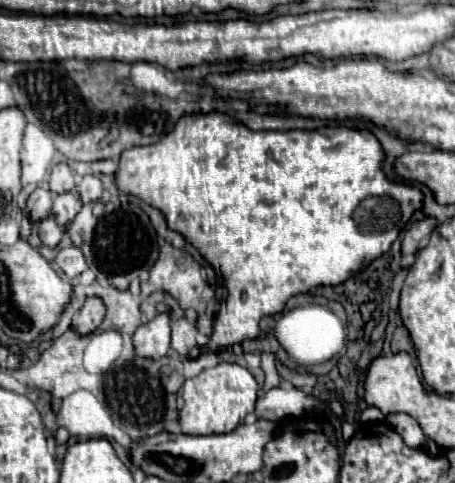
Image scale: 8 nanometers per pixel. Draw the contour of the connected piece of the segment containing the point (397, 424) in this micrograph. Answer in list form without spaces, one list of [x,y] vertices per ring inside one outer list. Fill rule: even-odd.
[[[388,414],[386,422],[408,442],[408,446],[426,446],[426,436],[420,424],[408,414]]]

